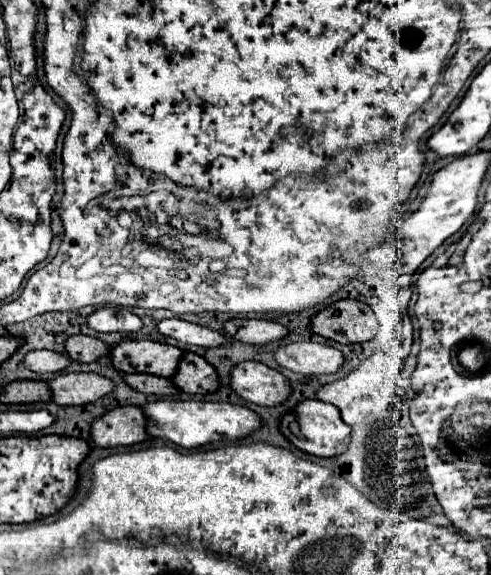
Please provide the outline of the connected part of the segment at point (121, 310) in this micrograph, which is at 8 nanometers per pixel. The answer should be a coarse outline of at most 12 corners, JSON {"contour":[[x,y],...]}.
{"contour":[[101,307],[87,325],[99,333],[135,333],[143,321],[125,307]]}

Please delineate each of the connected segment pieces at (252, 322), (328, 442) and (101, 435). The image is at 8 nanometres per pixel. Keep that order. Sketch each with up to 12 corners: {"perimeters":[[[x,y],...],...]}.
{"perimeters":[[[231,319],[225,333],[241,343],[265,345],[287,337],[277,321]],[[301,401],[281,419],[281,433],[301,451],[337,457],[351,427],[339,409]],[[117,407],[93,423],[97,447],[147,441],[141,407]]]}

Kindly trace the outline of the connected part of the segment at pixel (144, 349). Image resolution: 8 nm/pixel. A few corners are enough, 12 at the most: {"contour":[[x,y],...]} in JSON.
{"contour":[[123,341],[111,351],[115,369],[173,377],[179,347]]}

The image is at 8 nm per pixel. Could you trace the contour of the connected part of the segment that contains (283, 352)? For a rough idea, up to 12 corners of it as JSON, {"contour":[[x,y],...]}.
{"contour":[[323,343],[281,347],[279,365],[301,375],[331,375],[345,363]]}

